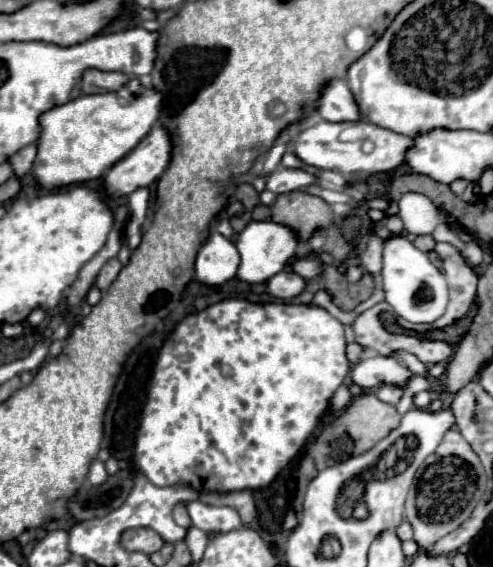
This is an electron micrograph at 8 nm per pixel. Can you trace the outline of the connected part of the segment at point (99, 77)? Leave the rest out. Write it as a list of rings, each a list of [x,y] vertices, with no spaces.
[[[89,68],[81,76],[81,92],[83,94],[97,94],[97,92],[113,92],[119,90],[129,80],[127,74],[121,72],[103,72],[97,68]]]

